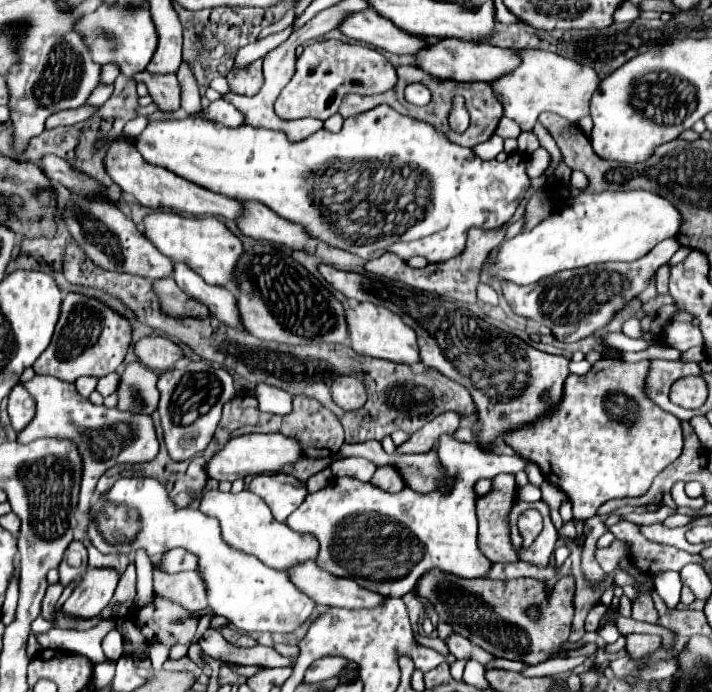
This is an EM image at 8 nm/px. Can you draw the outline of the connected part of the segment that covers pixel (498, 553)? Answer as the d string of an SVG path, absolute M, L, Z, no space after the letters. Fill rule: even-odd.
M502 473L497 478L493 478L491 492L487 492L485 496L479 496L475 502L477 518L479 518L479 548L494 563L508 564L519 560L517 548L511 544L511 538L509 538L509 510L513 508L515 500L517 500L515 476Z

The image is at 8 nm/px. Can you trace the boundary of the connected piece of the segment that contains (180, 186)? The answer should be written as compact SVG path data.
M117 140L107 148L107 156L105 156L105 168L107 174L111 176L111 180L121 188L124 200L128 203L149 206L153 210L171 210L177 214L191 214L191 216L221 216L225 220L237 222L237 218L243 216L243 204L239 200L215 194L207 188L201 188L199 184L193 184L181 176L177 176L175 172L167 170L167 168L159 168L153 166L149 162L145 162L145 158L139 154L139 150L125 142L125 140Z

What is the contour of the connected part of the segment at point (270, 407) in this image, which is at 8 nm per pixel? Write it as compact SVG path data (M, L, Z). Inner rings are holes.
M259 384L255 388L255 398L259 400L261 412L285 416L293 410L293 396L289 396L285 390L269 386L269 384Z

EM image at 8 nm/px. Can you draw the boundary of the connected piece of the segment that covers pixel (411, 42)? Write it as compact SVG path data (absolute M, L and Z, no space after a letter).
M371 8L345 18L341 24L341 32L349 38L355 38L365 44L373 44L381 50L399 56L401 54L415 56L421 50L425 50L425 46L431 46L421 36L413 36L413 34L405 34L405 30L397 30L397 26L389 22L389 18L381 18L381 14L377 14Z

